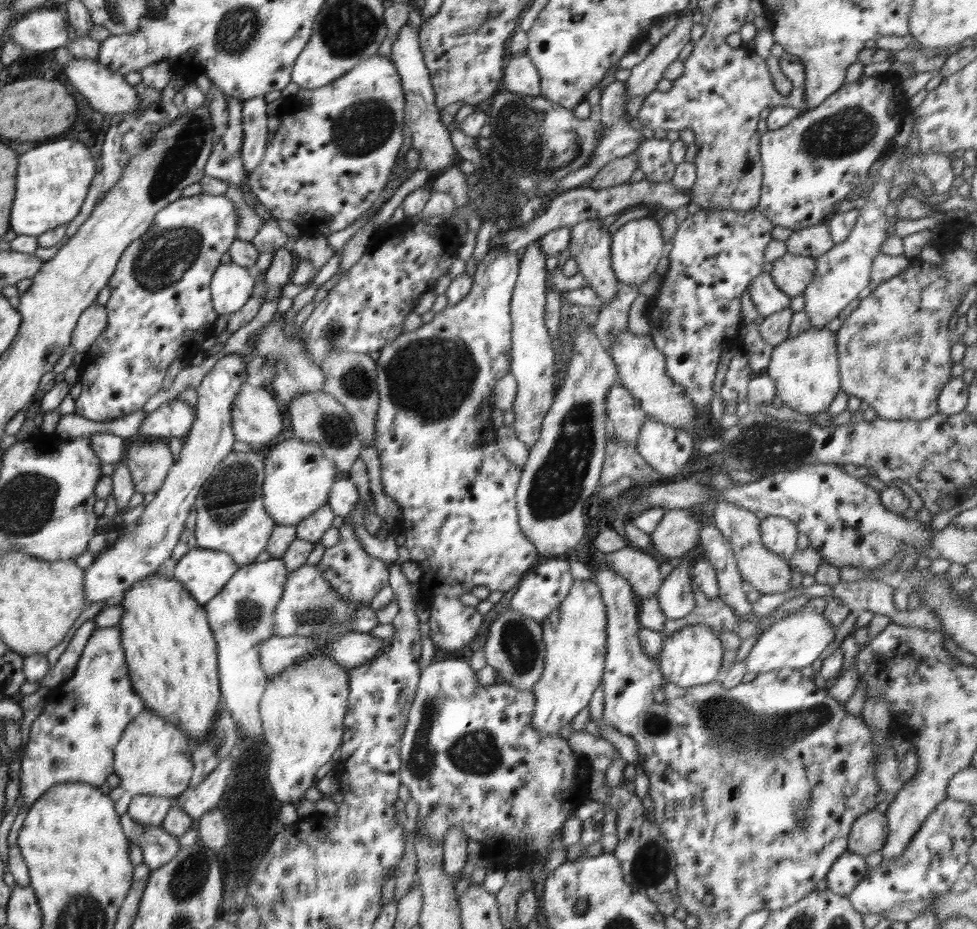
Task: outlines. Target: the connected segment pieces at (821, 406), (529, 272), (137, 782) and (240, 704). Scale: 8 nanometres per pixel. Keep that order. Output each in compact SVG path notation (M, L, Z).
M811 327L798 336L787 338L772 350L766 372L775 380L778 396L784 405L805 415L827 412L840 390L836 333Z
M538 239L520 253L520 268L509 308L513 324L510 373L517 380L517 393L511 408L515 416L512 426L516 436L528 448L538 440L543 418L554 398L555 350L551 346L551 338L544 322L547 299L546 258L544 252L541 252Z
M150 709L148 712L140 712L140 720L136 720L136 724L132 724L132 728L123 733L124 740L120 739L114 750L115 774L120 778L119 786L132 796L150 794L150 796L168 796L171 800L188 789L193 771L193 747L184 732L179 729L176 728L176 724L164 720Z
M274 557L264 562L254 562L248 566L239 567L221 592L208 603L203 604L212 634L216 639L219 683L226 710L236 720L240 737L246 736L246 738L254 739L254 742L264 739L259 702L268 683L268 678L260 666L260 643L274 635L272 632L274 611L283 596L288 573L282 559Z

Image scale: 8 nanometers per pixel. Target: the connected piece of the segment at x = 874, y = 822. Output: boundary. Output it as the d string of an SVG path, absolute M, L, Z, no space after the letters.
M877 809L856 818L848 834L848 850L862 856L870 856L884 848L888 838L886 815Z

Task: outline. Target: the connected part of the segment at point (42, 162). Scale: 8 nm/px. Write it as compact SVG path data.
M56 140L36 146L20 156L20 176L16 182L16 204L12 204L12 230L17 235L40 236L74 220L88 194L90 182L98 172L99 160L92 158L82 142Z

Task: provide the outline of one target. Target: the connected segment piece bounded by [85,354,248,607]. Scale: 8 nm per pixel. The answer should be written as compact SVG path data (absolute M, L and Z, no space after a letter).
M228 354L216 361L196 388L198 402L196 419L188 432L180 458L172 466L156 498L145 506L136 528L119 537L114 546L95 556L87 570L86 596L88 606L109 600L114 594L127 592L136 583L152 575L170 558L185 528L186 520L204 482L226 455L233 452L235 436L232 428L232 403L240 385L248 378L246 362L236 354Z

